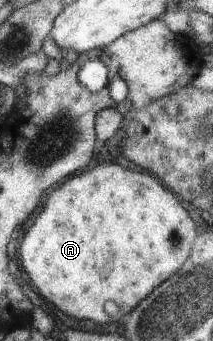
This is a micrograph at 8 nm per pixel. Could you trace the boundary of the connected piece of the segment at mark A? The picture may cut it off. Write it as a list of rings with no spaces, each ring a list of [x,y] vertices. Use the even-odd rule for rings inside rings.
[[[102,163],[96,165],[96,167],[92,167],[90,171],[84,171],[80,175],[70,177],[70,179],[61,182],[56,186],[56,189],[52,189],[48,193],[48,197],[44,200],[44,205],[42,205],[40,213],[38,213],[34,223],[28,227],[22,237],[22,241],[20,241],[18,257],[20,257],[22,269],[26,272],[30,283],[42,295],[45,303],[52,303],[54,307],[60,309],[62,313],[70,315],[70,317],[86,319],[86,321],[94,321],[94,323],[100,323],[102,325],[102,323],[112,323],[112,321],[116,321],[122,315],[128,315],[157,285],[160,285],[162,281],[172,276],[173,273],[176,273],[180,265],[186,261],[186,257],[190,255],[190,247],[192,247],[194,235],[196,235],[196,231],[194,231],[192,219],[180,207],[176,195],[172,191],[168,191],[168,188],[164,187],[158,178],[148,175],[148,172],[130,171],[130,169],[125,169],[116,163]],[[108,301],[118,307],[117,313],[112,313],[112,315],[104,313],[102,307]]]

